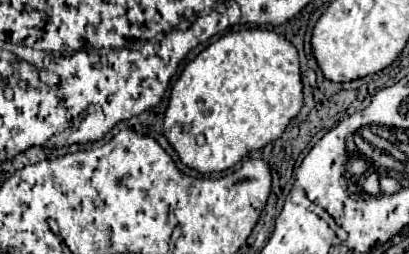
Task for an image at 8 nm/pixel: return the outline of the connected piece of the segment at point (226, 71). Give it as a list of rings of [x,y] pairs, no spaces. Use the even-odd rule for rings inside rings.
[[[242,28],[224,34],[208,48],[204,48],[180,74],[172,88],[170,104],[164,118],[164,136],[176,148],[180,160],[202,172],[222,172],[240,162],[250,152],[264,148],[268,142],[280,138],[290,120],[304,104],[298,50],[282,34],[264,28]],[[204,134],[206,144],[198,146],[196,136]]]

